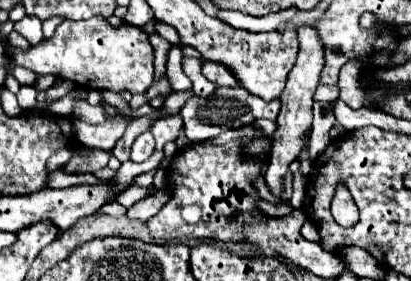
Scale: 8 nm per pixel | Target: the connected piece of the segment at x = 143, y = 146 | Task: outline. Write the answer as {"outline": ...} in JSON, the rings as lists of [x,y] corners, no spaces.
{"outline":[[[145,131],[135,139],[135,143],[131,147],[131,159],[137,163],[145,161],[153,155],[153,149],[155,149],[155,139],[153,139],[151,131]]]}

